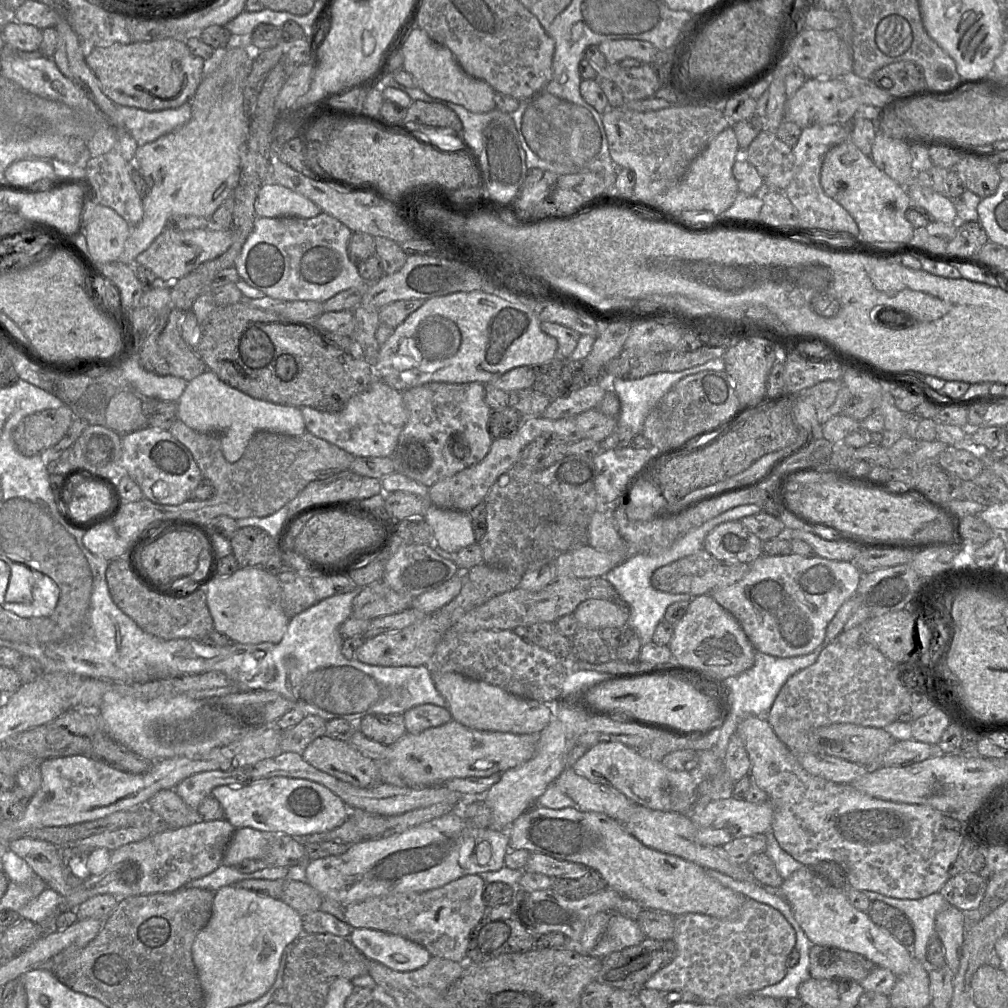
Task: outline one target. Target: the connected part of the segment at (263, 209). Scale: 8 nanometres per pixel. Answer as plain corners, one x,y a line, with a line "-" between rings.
277,183
261,186
255,200
257,216
313,218
322,210
303,195

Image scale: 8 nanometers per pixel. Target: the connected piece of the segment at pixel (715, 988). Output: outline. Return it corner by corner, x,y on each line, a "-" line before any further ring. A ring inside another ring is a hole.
747,898
741,907
739,918
732,921
700,913
676,916
672,940
677,947
676,957
652,975
645,987
656,990
683,989
692,992
703,1002
716,1002
721,997
744,997
779,983
788,971
786,961
795,949
796,934
778,910

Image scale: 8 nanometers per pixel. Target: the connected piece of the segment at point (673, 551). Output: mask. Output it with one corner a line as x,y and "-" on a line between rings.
754,504
740,505
719,514
708,520
701,526
692,529
680,537
670,548
660,554
636,553
625,562
611,569
604,576
616,589
620,599
629,609
629,619
627,628
633,630
639,637
643,645
652,642
652,637
657,624
664,619
667,607
678,601
690,602
693,597
689,594
672,594
663,591
663,579
673,576
673,572
664,572
665,566
674,561
692,555
703,549
703,543
707,534
717,525
731,520
741,520
742,518
754,515
762,511
762,508

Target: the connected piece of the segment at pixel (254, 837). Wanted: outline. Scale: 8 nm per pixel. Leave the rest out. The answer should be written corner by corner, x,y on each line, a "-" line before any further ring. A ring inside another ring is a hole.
248,827
236,829
226,847
222,864
235,867
244,860
263,859
272,837
278,835

